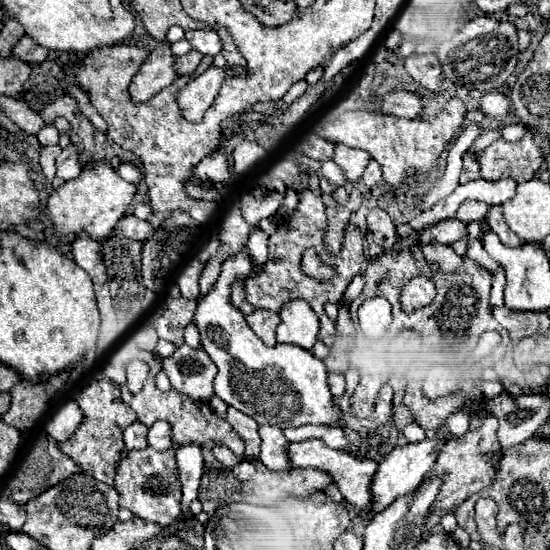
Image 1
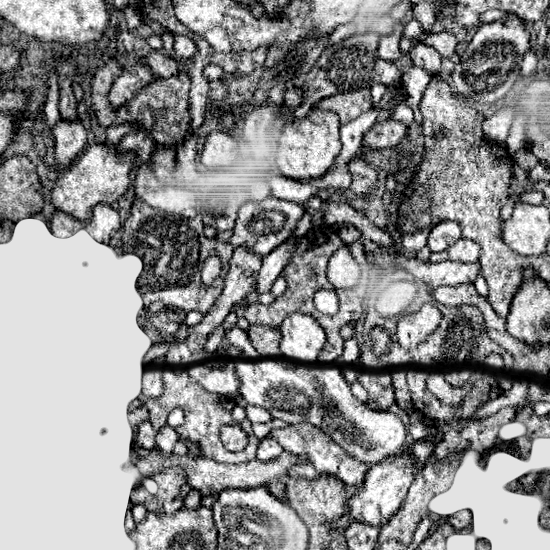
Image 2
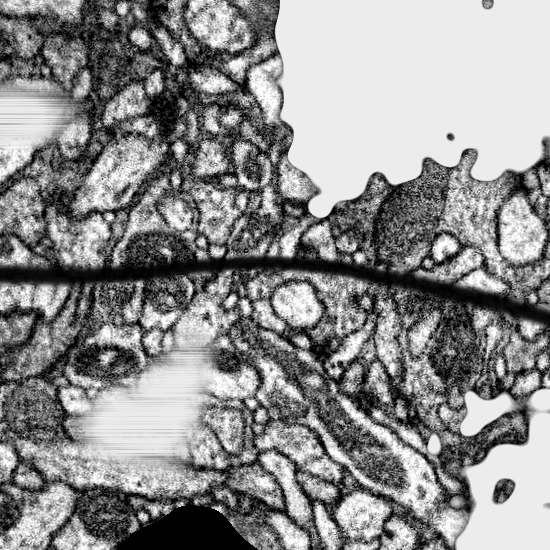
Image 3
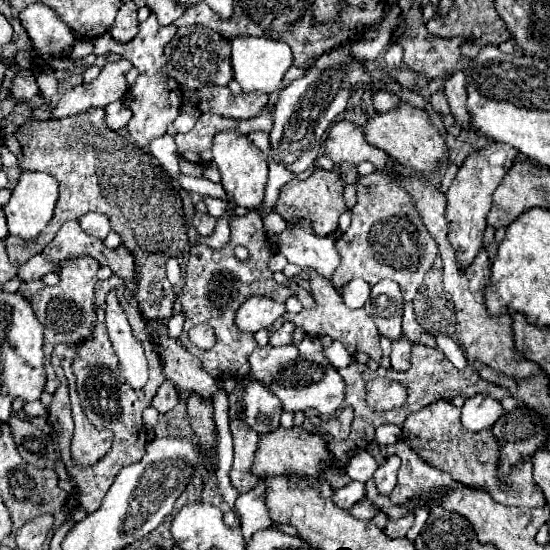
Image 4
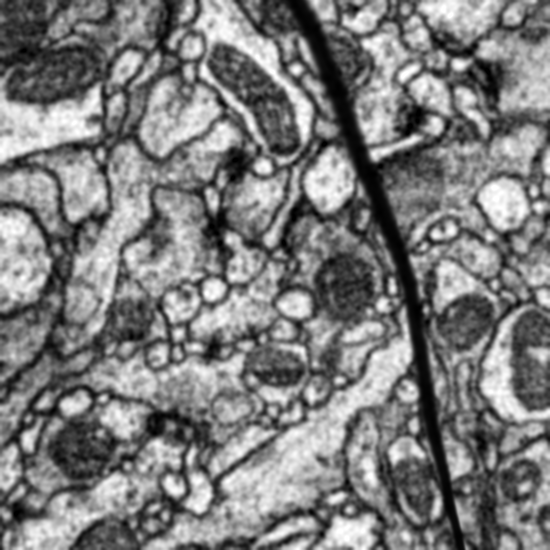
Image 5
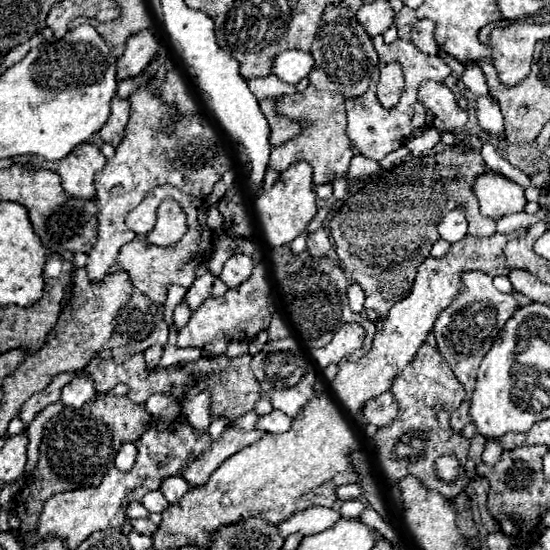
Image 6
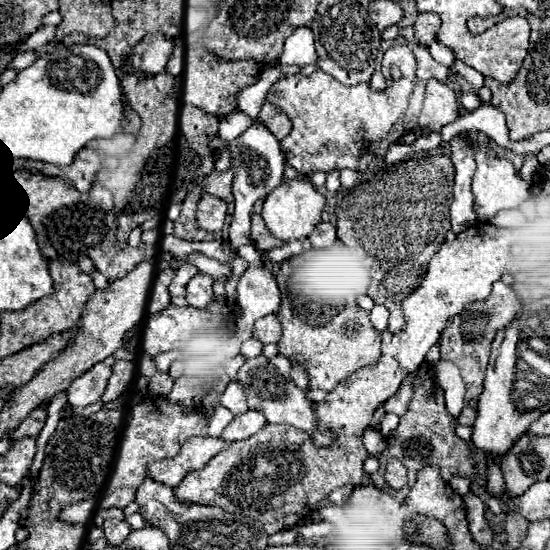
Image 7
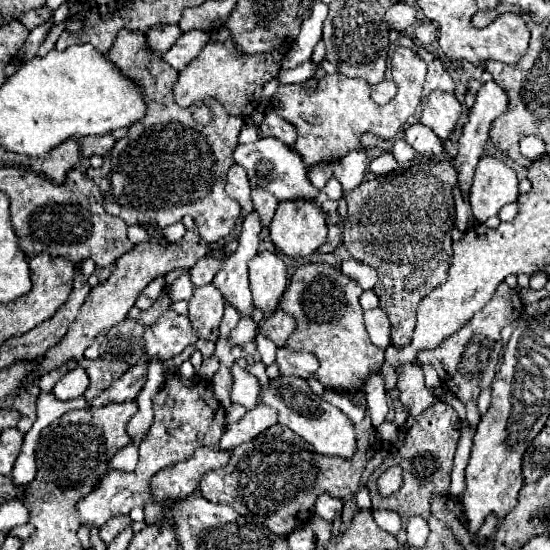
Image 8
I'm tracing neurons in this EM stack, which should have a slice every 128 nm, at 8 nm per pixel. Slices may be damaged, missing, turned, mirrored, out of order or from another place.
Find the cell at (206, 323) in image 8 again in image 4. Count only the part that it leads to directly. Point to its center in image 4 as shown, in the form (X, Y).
(299, 245)

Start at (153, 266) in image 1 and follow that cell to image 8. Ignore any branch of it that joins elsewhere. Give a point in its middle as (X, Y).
(69, 220)

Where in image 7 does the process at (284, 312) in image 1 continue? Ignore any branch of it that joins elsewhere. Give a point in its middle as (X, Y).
(258, 294)

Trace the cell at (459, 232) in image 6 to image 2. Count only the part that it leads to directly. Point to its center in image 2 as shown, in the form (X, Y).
(447, 233)

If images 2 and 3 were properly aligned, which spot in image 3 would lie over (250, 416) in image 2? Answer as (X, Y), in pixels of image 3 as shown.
(249, 419)

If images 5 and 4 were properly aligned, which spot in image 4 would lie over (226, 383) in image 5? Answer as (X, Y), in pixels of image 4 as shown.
(338, 388)

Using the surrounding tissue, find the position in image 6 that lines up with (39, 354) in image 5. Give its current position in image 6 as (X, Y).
(37, 353)

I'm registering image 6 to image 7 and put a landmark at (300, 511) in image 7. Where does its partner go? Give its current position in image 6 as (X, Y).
(331, 502)

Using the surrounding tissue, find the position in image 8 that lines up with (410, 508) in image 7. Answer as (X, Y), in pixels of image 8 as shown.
(417, 510)

